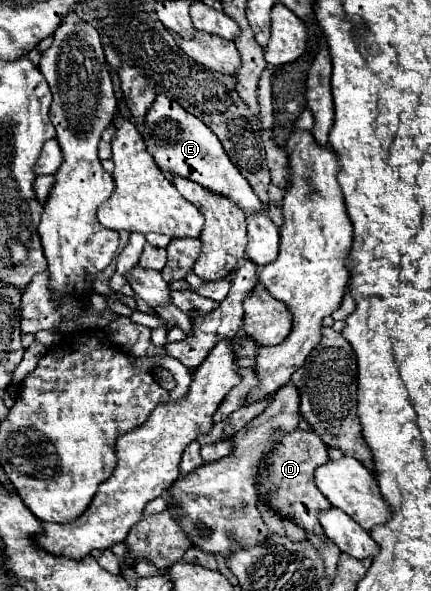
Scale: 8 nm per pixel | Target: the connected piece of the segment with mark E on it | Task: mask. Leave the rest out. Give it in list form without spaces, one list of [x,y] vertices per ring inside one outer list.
[[[158,95],[152,107],[146,111],[146,119],[140,133],[146,143],[146,151],[154,157],[156,165],[166,175],[180,175],[206,187],[208,191],[224,195],[226,199],[236,203],[242,211],[246,211],[246,215],[264,211],[264,203],[256,197],[248,181],[234,167],[224,147],[220,145],[218,137],[200,119],[184,111],[176,101],[168,99],[166,95]]]

